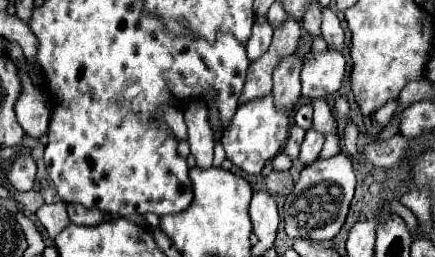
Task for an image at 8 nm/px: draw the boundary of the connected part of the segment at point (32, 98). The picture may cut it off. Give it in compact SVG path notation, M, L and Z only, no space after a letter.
M19 71L19 79L23 85L23 95L17 101L17 117L25 133L39 139L41 135L47 133L51 103L45 91L39 91L33 87L31 77L25 71Z

